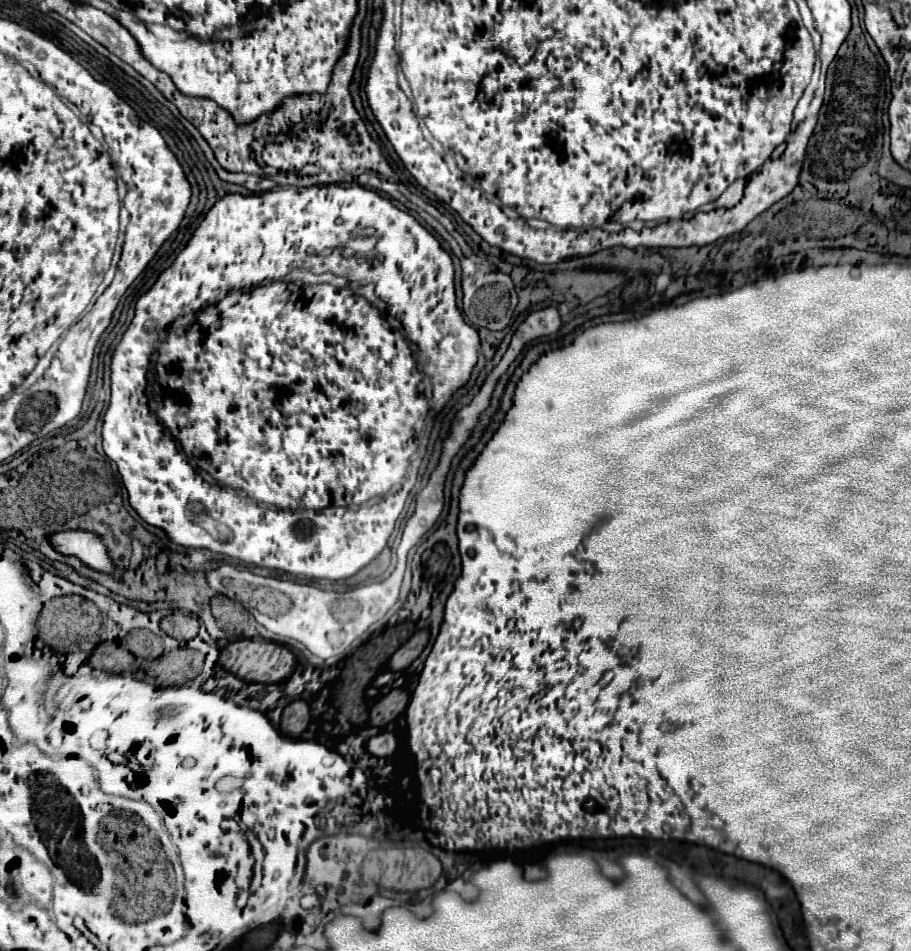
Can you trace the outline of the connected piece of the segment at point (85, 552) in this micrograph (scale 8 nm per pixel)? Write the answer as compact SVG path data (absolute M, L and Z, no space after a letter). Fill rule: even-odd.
M61 531L61 533L51 535L49 539L51 539L53 547L63 555L75 555L85 565L89 565L97 571L109 573L113 577L123 575L123 571L111 563L101 539L89 531Z

